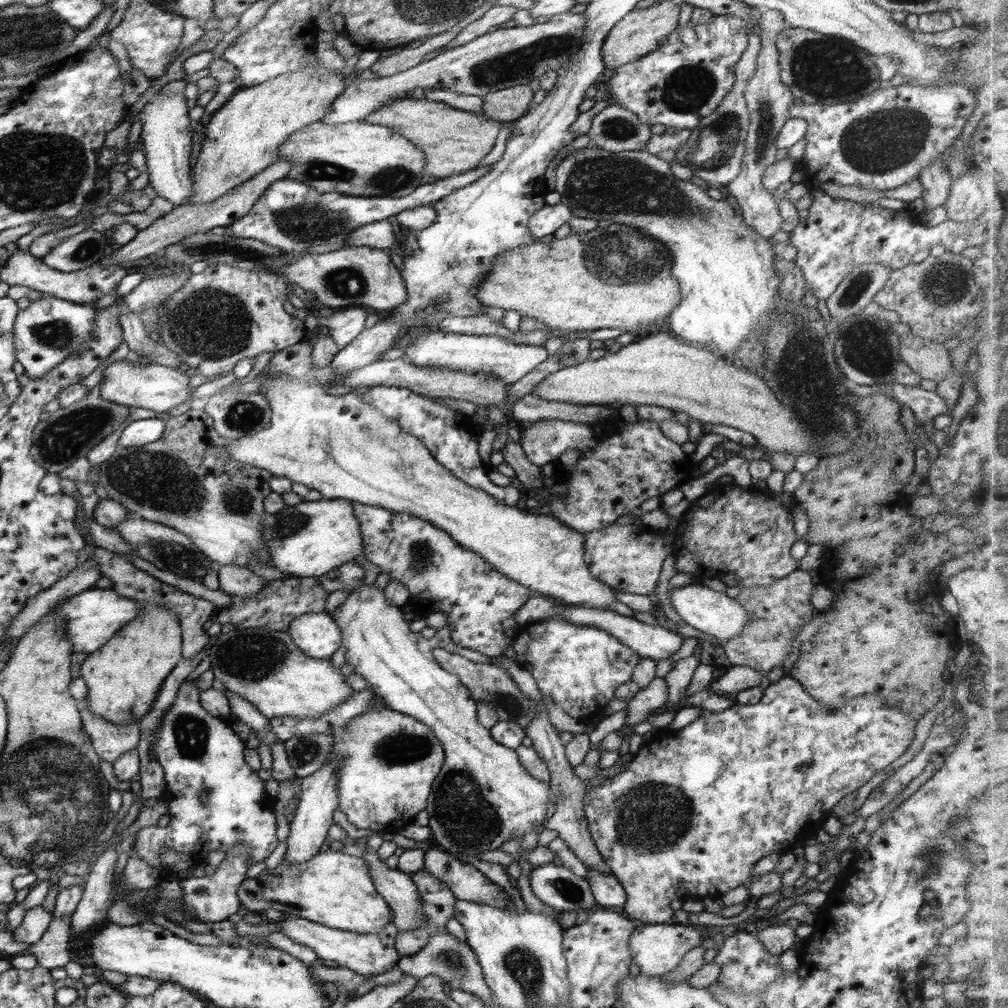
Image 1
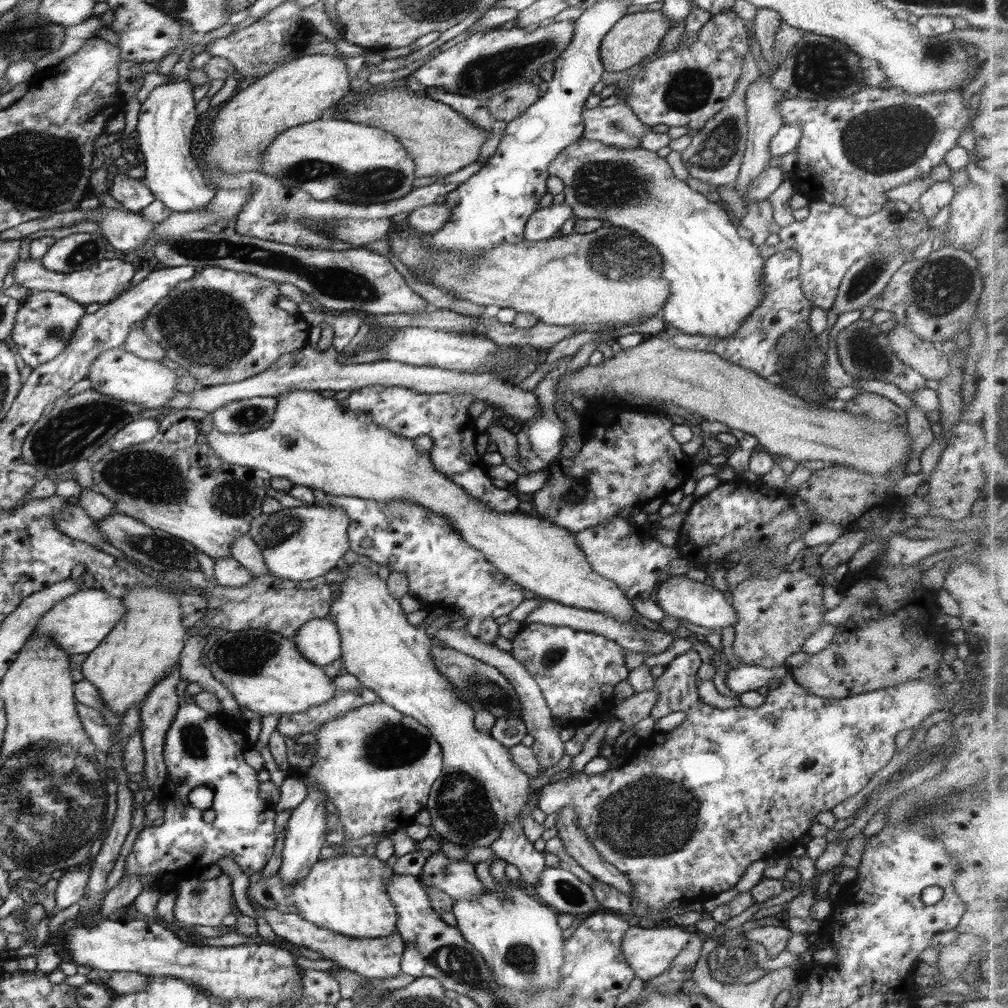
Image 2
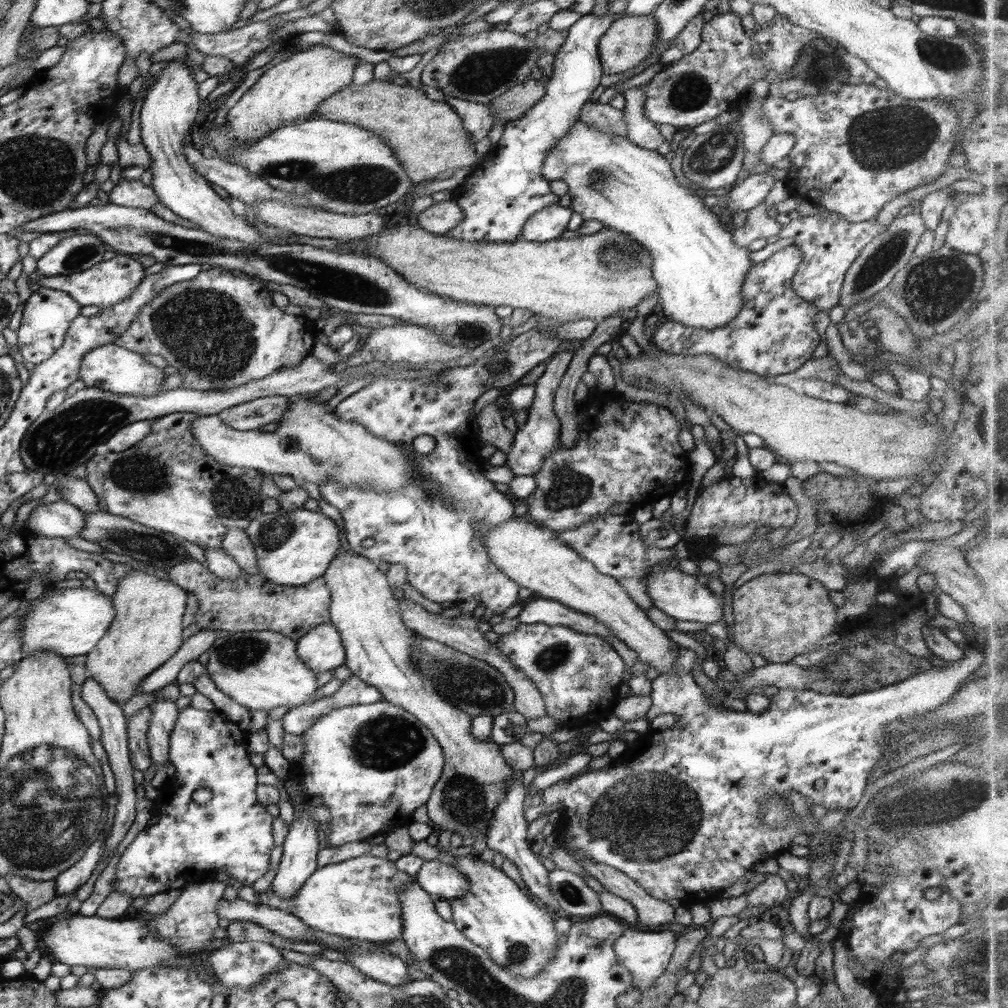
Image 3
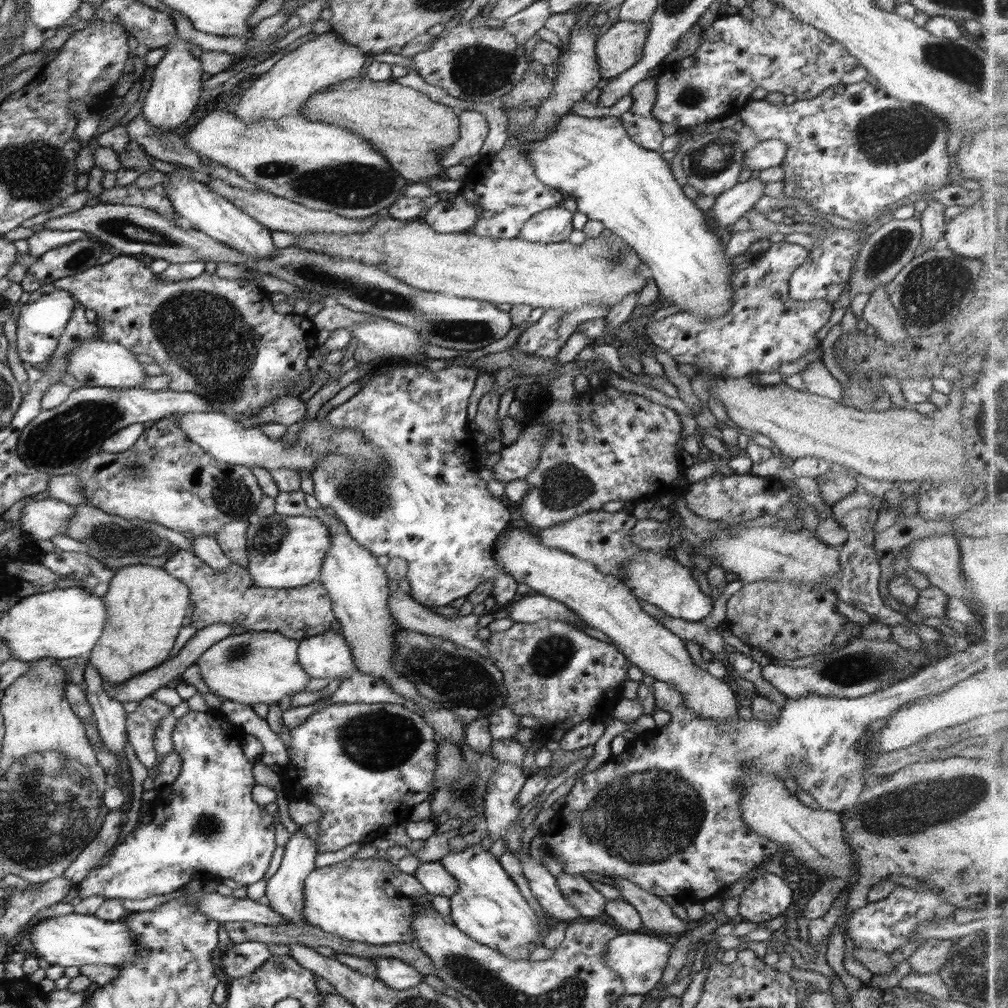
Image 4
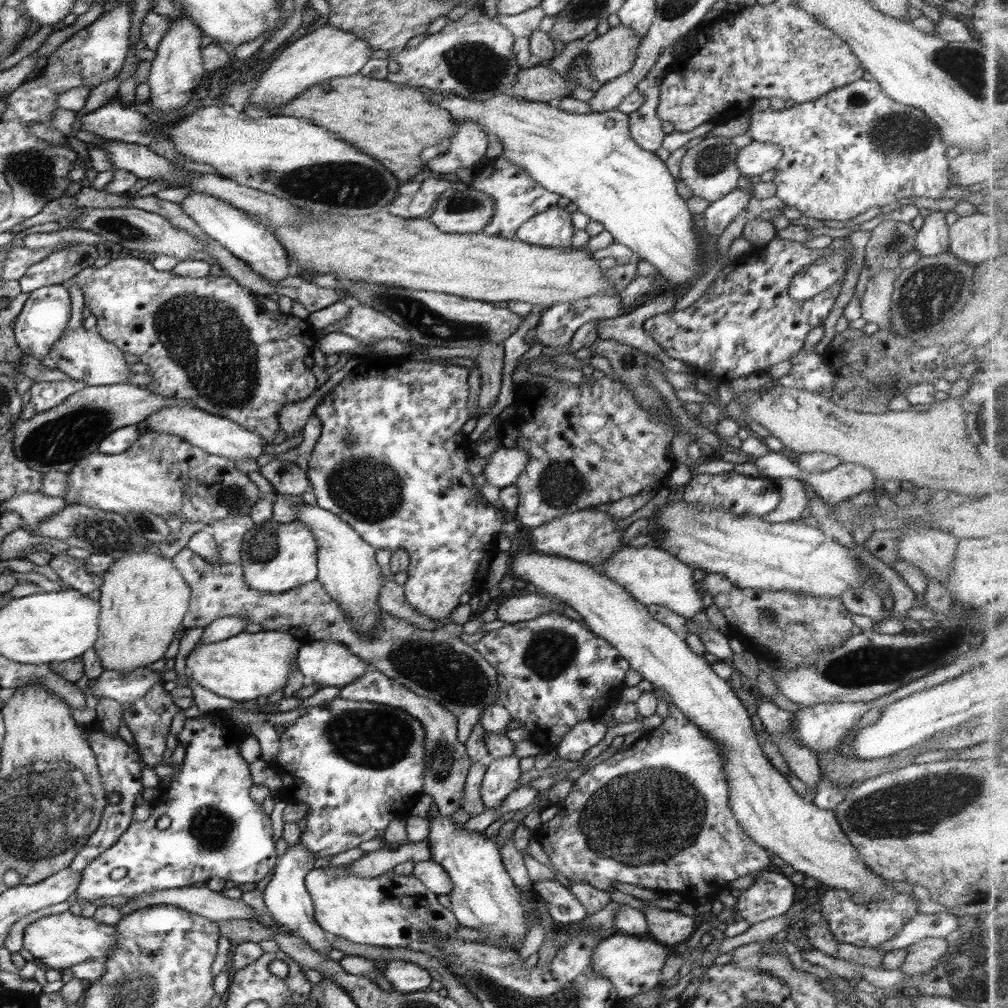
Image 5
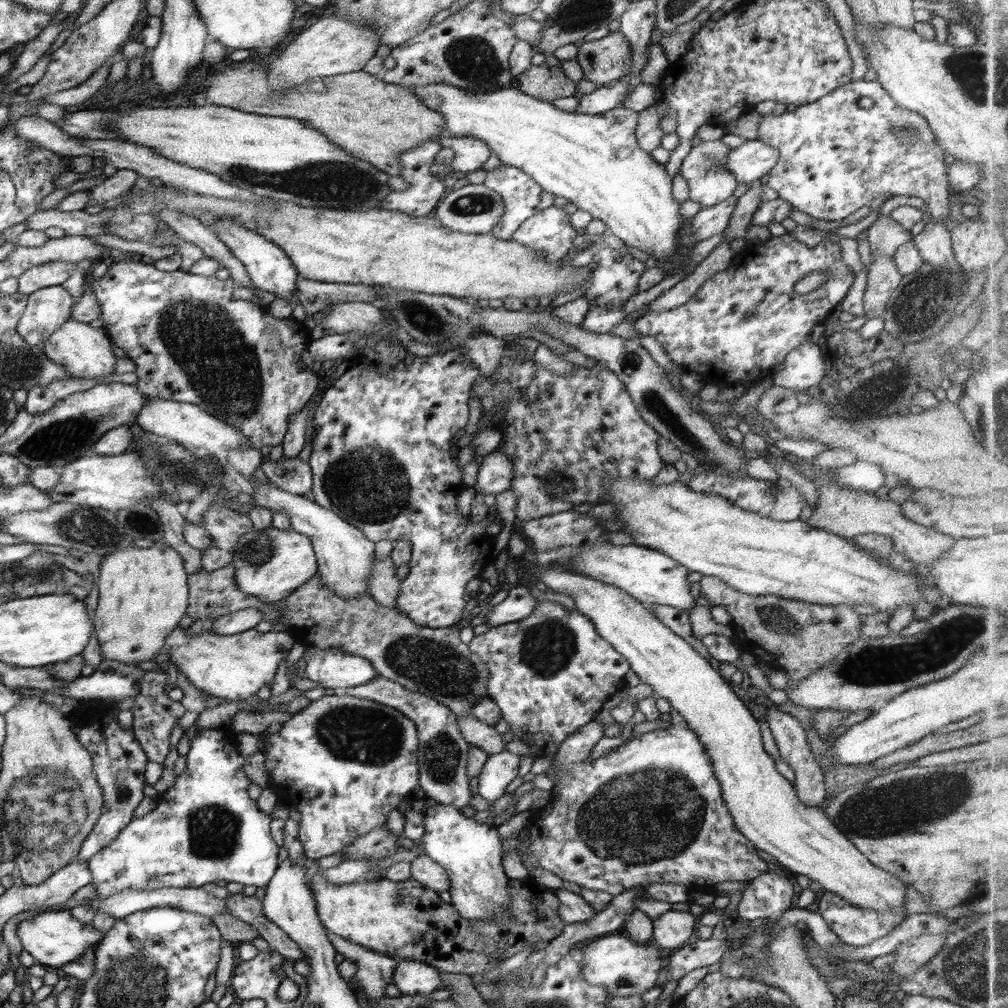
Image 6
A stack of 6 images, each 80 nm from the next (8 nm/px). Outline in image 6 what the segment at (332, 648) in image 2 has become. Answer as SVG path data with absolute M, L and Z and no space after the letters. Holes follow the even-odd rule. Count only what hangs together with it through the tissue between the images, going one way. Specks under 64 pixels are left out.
M307 645L304 651L304 678L326 689L333 688L343 692L347 688L366 684L378 676L368 660L346 653L338 649L315 651Z

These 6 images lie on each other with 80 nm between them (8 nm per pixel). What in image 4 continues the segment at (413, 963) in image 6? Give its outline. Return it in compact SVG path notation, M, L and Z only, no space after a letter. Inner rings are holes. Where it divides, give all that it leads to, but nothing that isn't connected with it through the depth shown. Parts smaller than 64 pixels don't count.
M386 957L372 960L376 966L377 978L386 986L404 990L423 982L424 975L402 960Z

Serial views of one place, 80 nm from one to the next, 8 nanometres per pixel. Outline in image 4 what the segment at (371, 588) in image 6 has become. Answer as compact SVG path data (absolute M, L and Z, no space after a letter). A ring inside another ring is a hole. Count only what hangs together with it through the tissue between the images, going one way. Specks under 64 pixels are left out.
M400 589L389 596L387 603L389 609L392 611L392 616L397 620L397 623L401 628L405 628L408 631L427 634L428 636L447 638L454 644L457 644L466 650L473 650L476 654L479 654L490 661L491 656L485 642L476 635L476 632L479 630L478 619L480 617L480 612L478 610L474 610L469 615L460 615L454 619L444 617L443 615L431 611L429 607L425 607L423 604L416 602L412 596L404 593Z

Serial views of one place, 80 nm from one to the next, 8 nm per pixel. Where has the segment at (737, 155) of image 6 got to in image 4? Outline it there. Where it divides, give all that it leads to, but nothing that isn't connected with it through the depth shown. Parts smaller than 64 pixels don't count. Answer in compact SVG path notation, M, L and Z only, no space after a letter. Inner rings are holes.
M781 140L760 141L758 146L746 150L743 154L743 166L753 170L766 170L780 165L787 153L788 145Z

